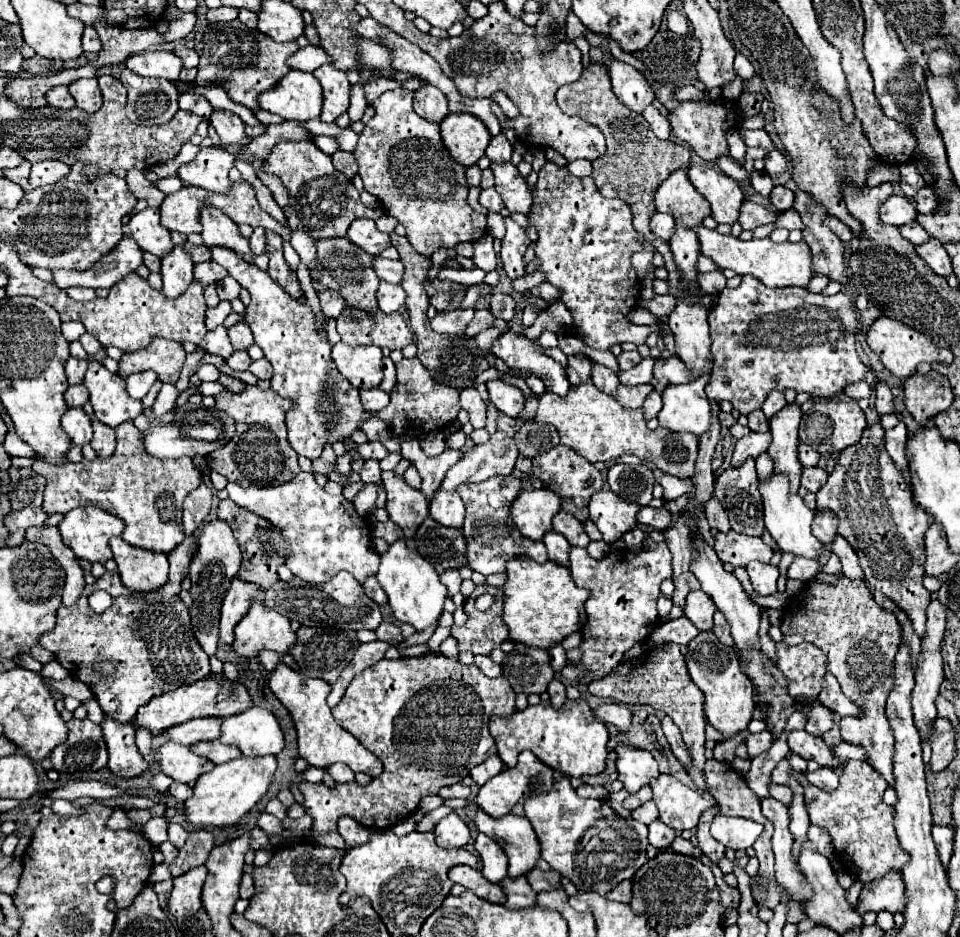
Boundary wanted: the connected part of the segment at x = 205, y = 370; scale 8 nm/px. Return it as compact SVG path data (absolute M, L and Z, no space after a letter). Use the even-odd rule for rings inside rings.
M202 365L198 369L198 377L200 377L200 381L218 381L220 371L214 365Z

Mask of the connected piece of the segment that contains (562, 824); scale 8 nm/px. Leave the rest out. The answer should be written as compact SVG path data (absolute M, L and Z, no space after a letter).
M562 777L554 783L554 787L544 795L534 795L524 801L524 817L532 823L540 847L542 847L542 859L550 863L554 871L558 871L562 877L568 877L578 891L596 891L600 895L606 895L612 891L620 881L634 877L636 869L646 863L646 847L648 847L648 827L632 817L624 819L620 817L606 801L602 799L582 799L576 795L576 791L570 787L568 777Z

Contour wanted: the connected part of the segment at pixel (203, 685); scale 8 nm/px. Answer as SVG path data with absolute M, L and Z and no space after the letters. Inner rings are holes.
M208 677L208 679L196 681L196 683L188 685L188 687L180 687L176 691L154 697L148 705L138 709L134 725L148 729L152 733L152 737L156 737L164 729L170 729L170 727L180 725L184 721L198 719L198 717L230 717L230 715L246 711L250 705L252 705L250 697L248 697L246 689L240 683L230 683L226 679L216 681L214 677Z

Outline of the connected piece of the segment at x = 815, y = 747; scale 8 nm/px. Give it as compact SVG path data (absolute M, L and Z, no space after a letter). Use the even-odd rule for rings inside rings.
M790 731L788 745L792 753L800 755L806 761L816 761L820 767L830 767L830 769L844 767L844 763L836 759L834 749L828 747L822 737L814 737L806 731Z

